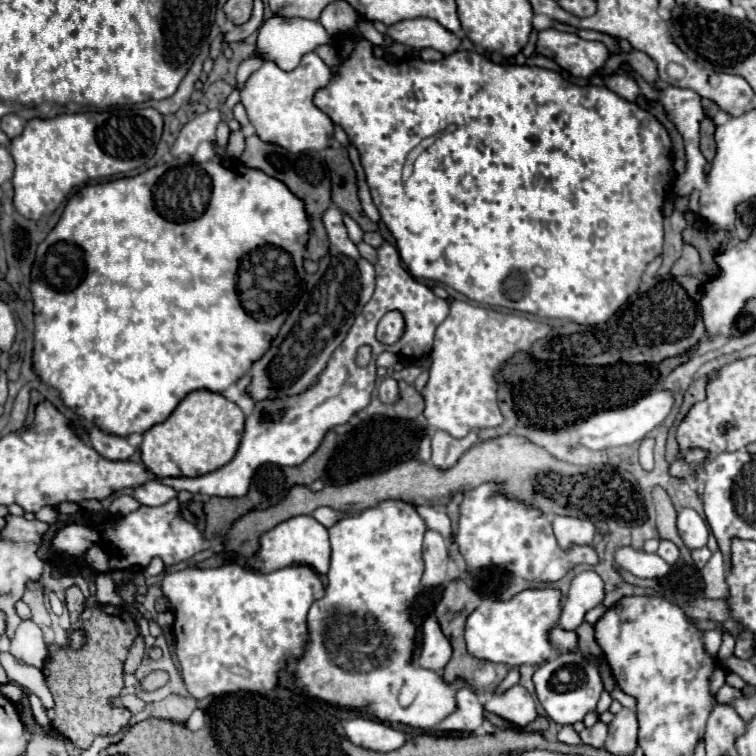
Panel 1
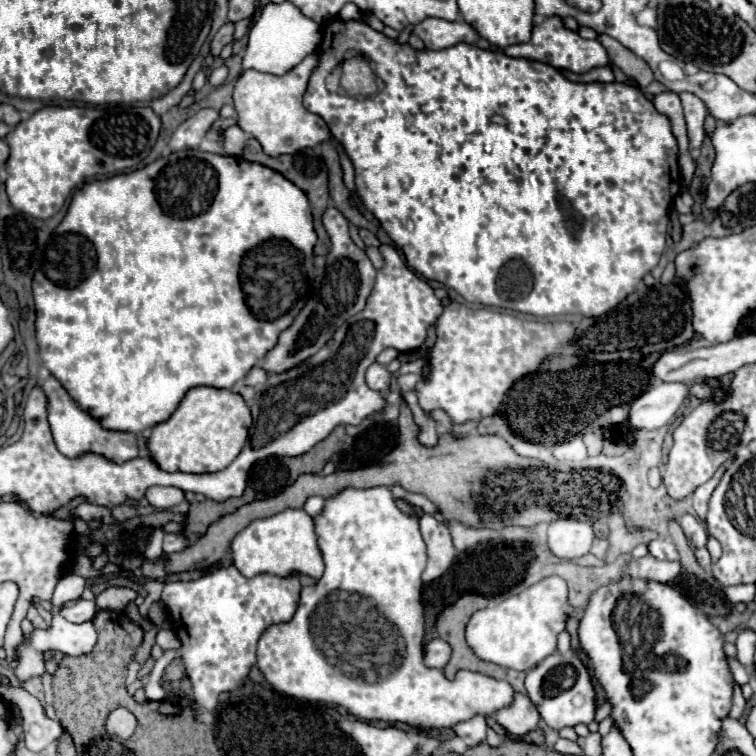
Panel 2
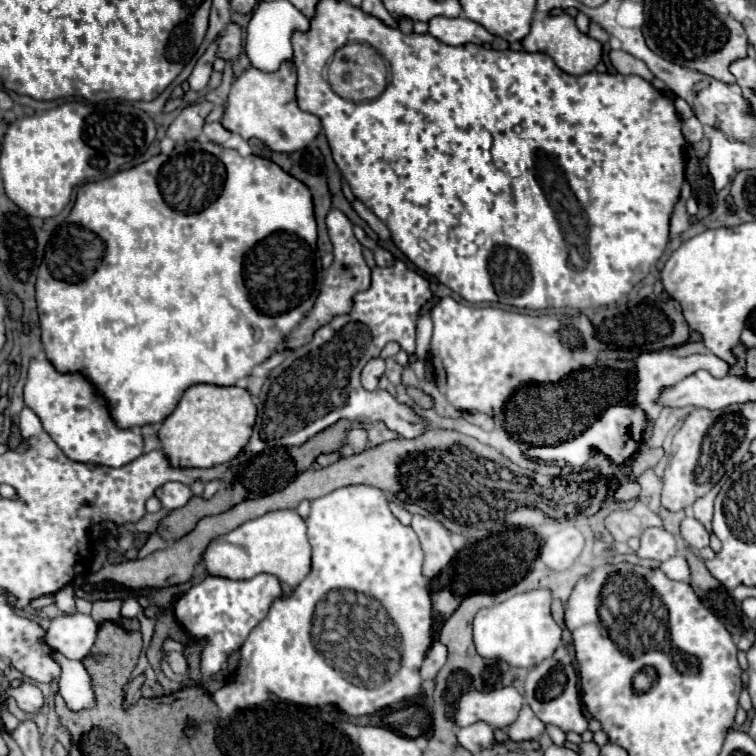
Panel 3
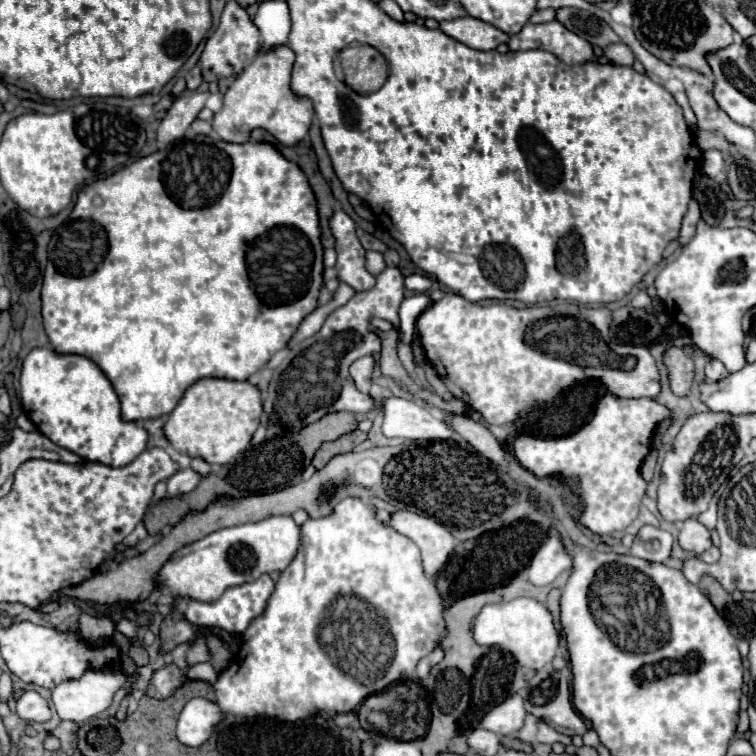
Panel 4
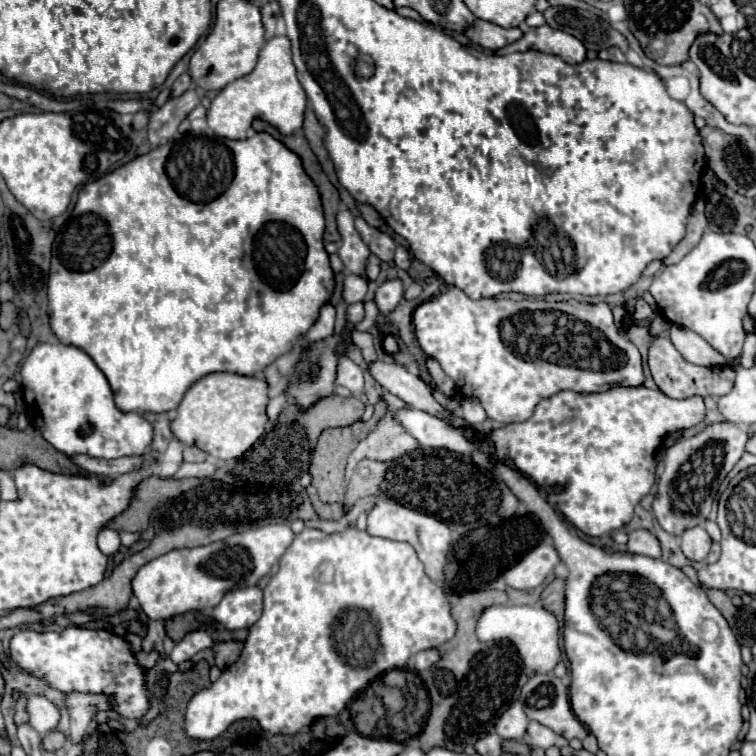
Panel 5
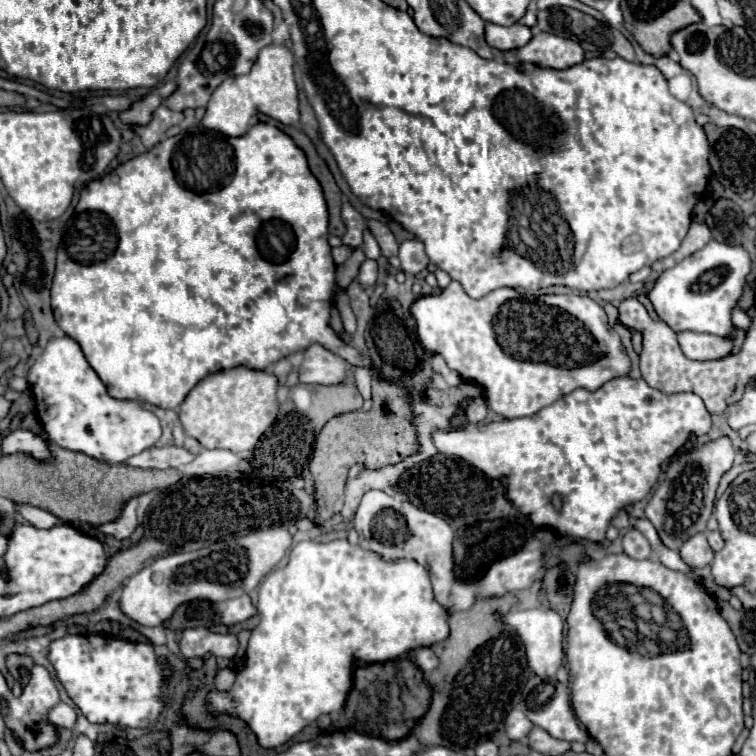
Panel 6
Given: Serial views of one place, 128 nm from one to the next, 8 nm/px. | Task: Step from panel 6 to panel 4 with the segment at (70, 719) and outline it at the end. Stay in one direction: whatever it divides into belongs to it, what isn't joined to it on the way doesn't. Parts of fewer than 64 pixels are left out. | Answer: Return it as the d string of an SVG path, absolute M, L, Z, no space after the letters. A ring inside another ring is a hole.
M26 690L18 696L16 700L16 712L22 720L28 720L28 722L48 722L52 712L50 712L50 706L48 702L34 690Z

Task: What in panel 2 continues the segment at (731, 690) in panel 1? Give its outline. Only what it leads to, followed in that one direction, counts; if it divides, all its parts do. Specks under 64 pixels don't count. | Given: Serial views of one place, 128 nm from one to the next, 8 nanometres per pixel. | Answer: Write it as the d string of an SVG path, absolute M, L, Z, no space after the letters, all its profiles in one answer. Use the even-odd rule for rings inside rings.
M734 686L734 702L732 702L730 716L732 716L734 720L740 720L740 718L742 718L742 712L744 712L744 706L746 706L746 700L742 698L740 686Z

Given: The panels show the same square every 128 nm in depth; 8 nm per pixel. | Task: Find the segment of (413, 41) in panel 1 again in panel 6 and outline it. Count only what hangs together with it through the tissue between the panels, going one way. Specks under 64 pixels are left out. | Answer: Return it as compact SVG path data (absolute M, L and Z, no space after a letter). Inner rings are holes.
M486 24L486 40L490 46L498 50L516 50L522 48L530 42L532 38L532 28L522 26L522 24L512 24L508 26L498 26L498 24Z

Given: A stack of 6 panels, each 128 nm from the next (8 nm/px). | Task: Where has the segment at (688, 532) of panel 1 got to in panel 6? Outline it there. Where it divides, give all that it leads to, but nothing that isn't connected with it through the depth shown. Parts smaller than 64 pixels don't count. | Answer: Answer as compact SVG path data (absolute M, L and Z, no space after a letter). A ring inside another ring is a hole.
M696 534L688 538L682 548L680 548L680 558L690 566L690 568L704 568L714 560L714 550L710 548L706 534Z

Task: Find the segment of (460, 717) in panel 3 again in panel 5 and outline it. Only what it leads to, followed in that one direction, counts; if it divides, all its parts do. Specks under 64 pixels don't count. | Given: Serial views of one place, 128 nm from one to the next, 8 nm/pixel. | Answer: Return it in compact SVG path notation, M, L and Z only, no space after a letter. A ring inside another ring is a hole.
M520 702L512 704L504 712L504 716L500 716L500 720L496 722L498 736L508 738L508 740L522 740L522 736L526 734L526 728L528 728L528 718L526 718Z

